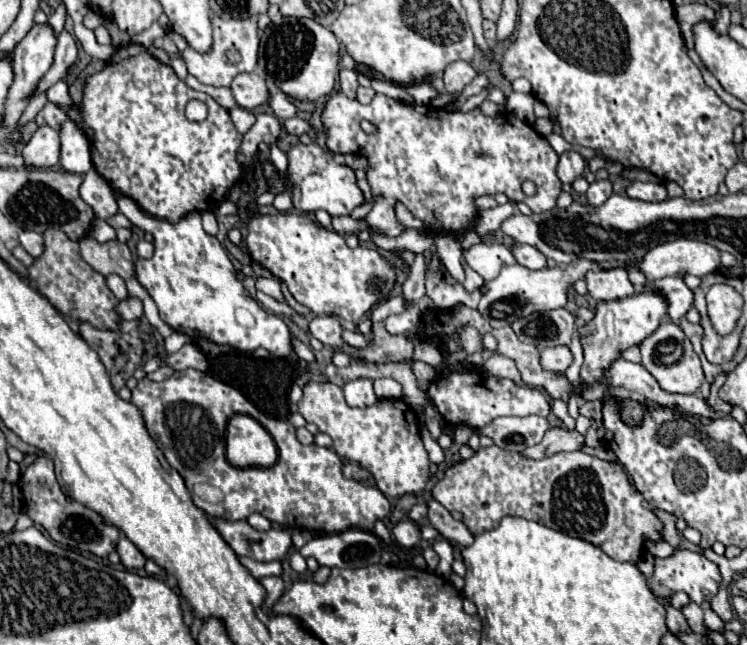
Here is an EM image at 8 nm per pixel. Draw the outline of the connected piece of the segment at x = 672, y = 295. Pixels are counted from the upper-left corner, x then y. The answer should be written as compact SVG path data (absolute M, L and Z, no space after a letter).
M662 278L648 282L646 290L660 290L668 298L668 316L678 322L692 308L692 290L684 284L682 278Z

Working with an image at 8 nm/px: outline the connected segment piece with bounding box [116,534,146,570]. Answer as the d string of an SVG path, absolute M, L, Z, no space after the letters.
M122 534L120 536L120 542L118 542L118 546L116 546L116 550L118 550L118 554L120 554L120 560L122 560L122 564L126 566L126 568L134 568L134 570L138 570L138 568L144 568L144 564L146 564L146 556Z

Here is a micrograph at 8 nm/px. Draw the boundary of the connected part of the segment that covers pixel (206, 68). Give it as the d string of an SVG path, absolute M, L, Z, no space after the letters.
M210 12L212 28L214 28L214 42L212 52L200 54L194 48L186 48L182 52L182 58L186 60L188 72L196 76L198 82L210 84L210 86L228 86L240 72L254 72L258 62L258 18L248 16L248 20L234 20L234 18L222 18L216 12Z

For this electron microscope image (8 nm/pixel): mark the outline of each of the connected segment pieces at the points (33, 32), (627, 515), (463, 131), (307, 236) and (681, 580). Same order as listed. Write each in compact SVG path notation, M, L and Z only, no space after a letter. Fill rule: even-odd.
M34 24L30 28L30 32L24 36L24 40L20 40L20 44L14 48L12 56L14 56L14 74L16 74L16 80L10 88L10 94L8 94L8 100L6 100L6 114L4 114L4 122L6 122L6 128L2 130L2 134L8 138L8 140L18 140L18 128L16 128L16 122L20 118L20 114L24 112L26 104L28 104L28 96L36 90L36 84L38 80L46 74L46 70L52 66L52 58L54 58L54 48L58 44L58 36L56 32L52 30L50 24Z
M496 446L480 448L472 458L456 462L446 470L434 484L432 498L450 512L462 512L464 524L472 534L494 528L508 514L522 516L568 536L588 540L610 558L624 562L636 562L644 552L644 538L658 540L662 530L652 510L642 506L644 498L628 482L622 466L584 452L560 452L536 462Z
M342 92L334 94L322 112L322 122L328 128L326 132L326 146L332 154L362 154L370 160L368 182L374 194L374 208L366 216L366 222L386 236L398 236L404 226L396 222L394 216L394 202L400 200L404 206L420 218L428 230L440 234L462 234L474 228L478 210L474 206L474 196L480 194L496 194L502 192L516 202L524 202L530 206L532 212L546 212L556 206L556 200L562 192L562 182L556 176L558 154L550 146L546 138L542 138L530 124L514 118L510 112L500 112L494 118L484 116L478 108L470 112L448 112L434 106L420 106L420 104L404 104L392 100L384 94L376 94L370 104L360 104L358 100L346 98ZM360 120L368 120L376 126L374 134L366 134L360 128ZM532 180L538 186L538 194L534 198L524 196L522 182Z
M274 214L252 218L246 234L250 258L280 278L290 294L316 316L338 316L340 320L360 322L376 304L384 302L396 284L396 266L378 248L350 248L346 238L326 230L302 214Z
M676 548L668 558L656 558L654 562L654 576L650 580L650 590L656 596L670 596L672 592L686 592L692 602L702 604L704 600L712 600L720 586L720 570L714 562L710 562L704 554Z

